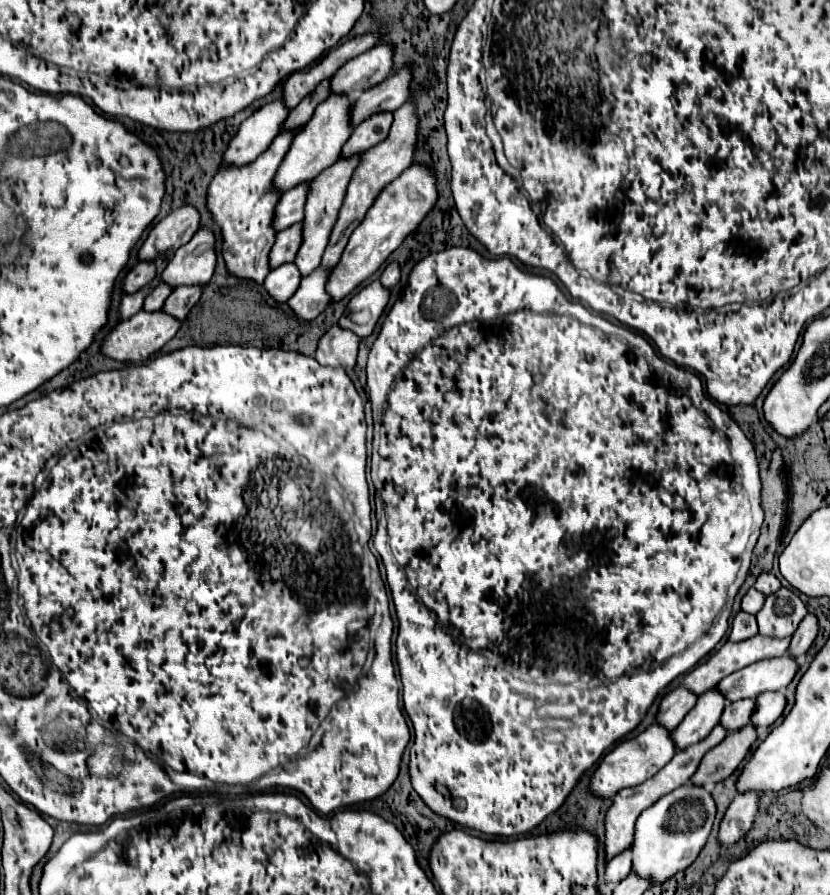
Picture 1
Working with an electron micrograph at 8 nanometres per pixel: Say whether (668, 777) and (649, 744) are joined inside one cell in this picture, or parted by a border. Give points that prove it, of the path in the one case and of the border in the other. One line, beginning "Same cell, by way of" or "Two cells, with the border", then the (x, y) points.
Two cells, with the border (628, 787), (638, 786), (640, 783), (650, 779), (650, 777), (657, 775), (658, 771), (661, 771), (662, 767), (669, 763), (670, 759), (679, 750)

